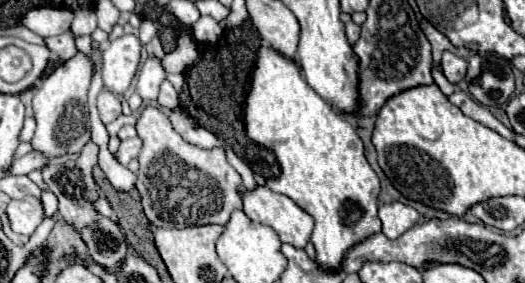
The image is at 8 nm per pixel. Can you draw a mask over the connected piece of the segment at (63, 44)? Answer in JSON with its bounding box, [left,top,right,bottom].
[45,32,77,60]

